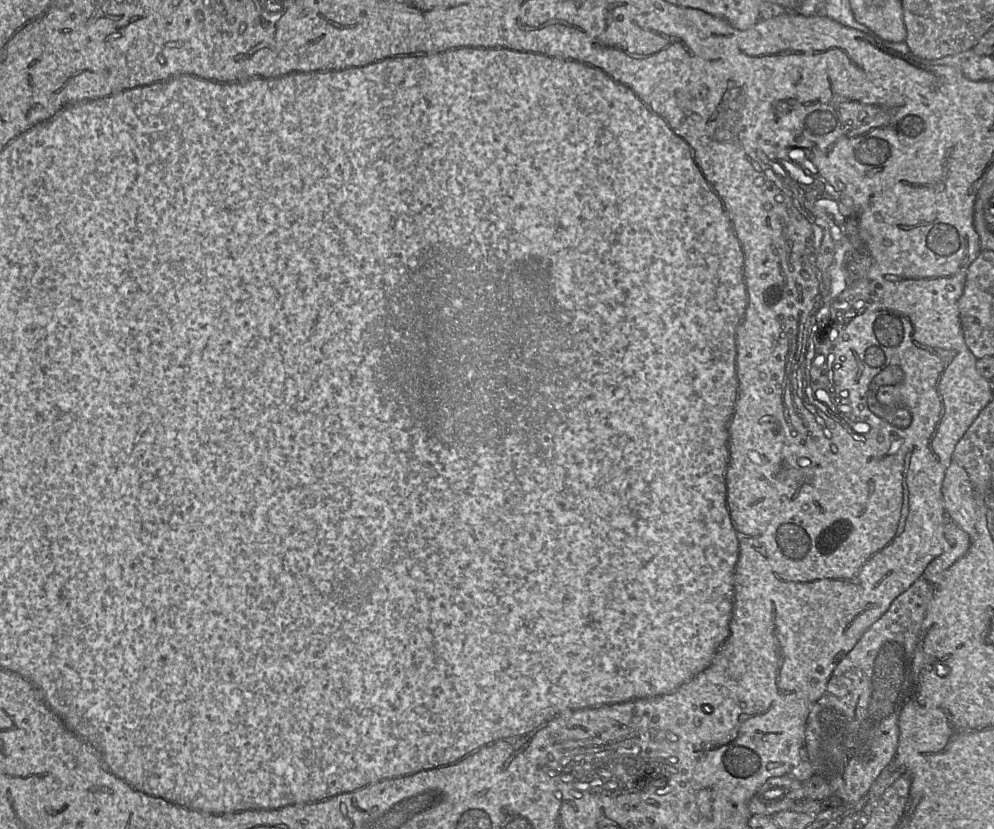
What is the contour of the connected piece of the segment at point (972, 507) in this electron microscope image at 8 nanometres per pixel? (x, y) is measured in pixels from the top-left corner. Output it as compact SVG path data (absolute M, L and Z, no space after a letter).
M952 461L946 469L942 483L942 496L947 520L952 520L967 532L971 541L977 536L976 492L966 470L956 461Z

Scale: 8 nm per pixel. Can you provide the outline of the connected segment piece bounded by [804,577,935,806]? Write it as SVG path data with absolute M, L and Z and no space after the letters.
M923 577L896 597L887 611L861 636L834 669L826 690L810 710L805 730L805 751L815 775L826 779L844 806L866 797L880 773L893 762L899 742L899 716L910 697L912 664L922 624L935 587Z

